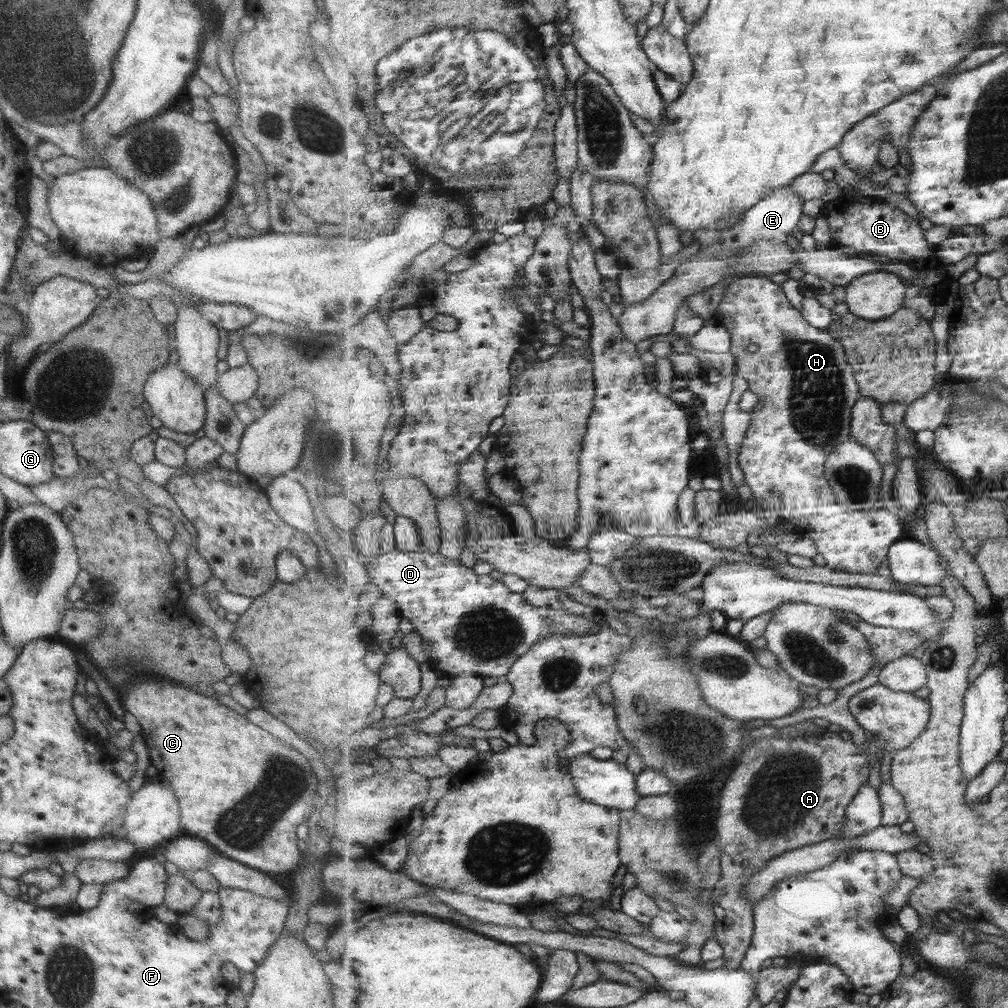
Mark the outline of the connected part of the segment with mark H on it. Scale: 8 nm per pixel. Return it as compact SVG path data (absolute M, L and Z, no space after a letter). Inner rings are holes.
M740 278L736 282L727 285L725 289L725 296L721 306L718 310L718 314L715 314L713 323L724 326L729 330L732 335L732 350L735 355L735 374L743 377L748 382L748 388L757 396L757 402L752 408L753 422L747 430L747 436L743 440L743 446L739 450L739 463L746 478L746 483L749 486L752 494L755 496L756 503L759 503L765 511L771 510L771 512L779 515L782 520L795 519L797 528L795 532L799 532L801 535L810 536L816 544L819 546L819 552L823 556L826 565L839 571L847 571L850 573L861 574L877 574L877 569L883 564L883 561L887 559L891 546L894 546L895 542L899 541L905 536L905 526L902 523L901 517L897 516L897 513L887 509L887 506L882 509L867 511L852 511L847 505L840 504L838 502L838 496L831 489L828 481L825 478L825 463L827 463L827 457L829 453L833 452L839 445L845 443L845 441L852 438L852 420L853 411L858 400L861 398L860 384L855 378L854 368L851 366L848 357L846 356L845 348L843 344L840 344L839 339L835 334L827 332L827 330L819 329L810 322L805 320L802 310L796 310L793 308L793 304L789 302L789 298L785 296L783 288L779 284L775 284L773 280L767 280L767 278ZM749 344L755 344L759 349L754 353L748 353L745 351Z

